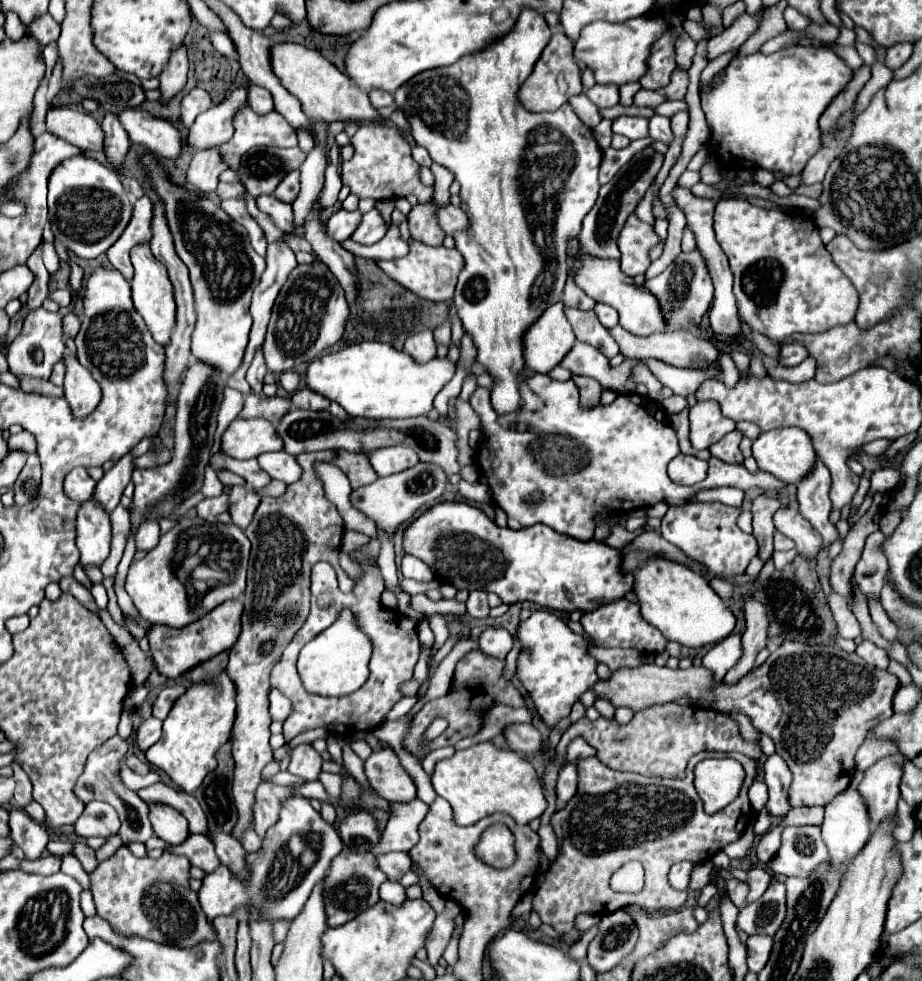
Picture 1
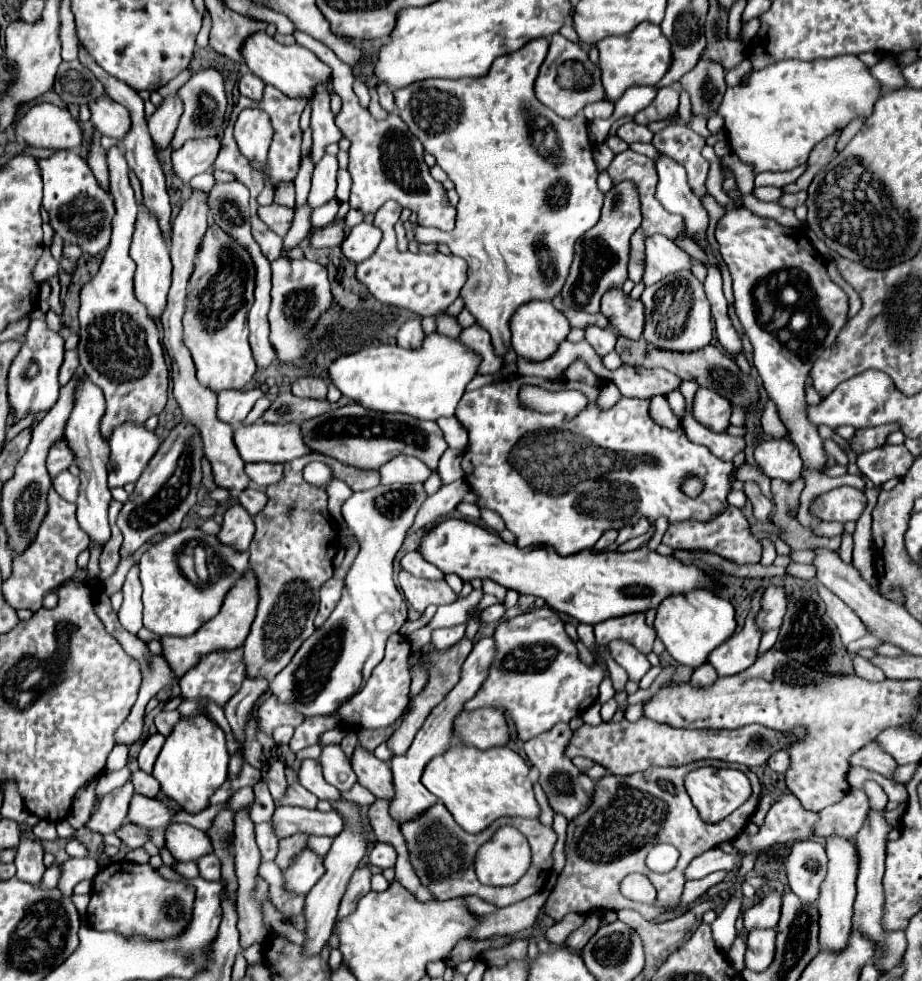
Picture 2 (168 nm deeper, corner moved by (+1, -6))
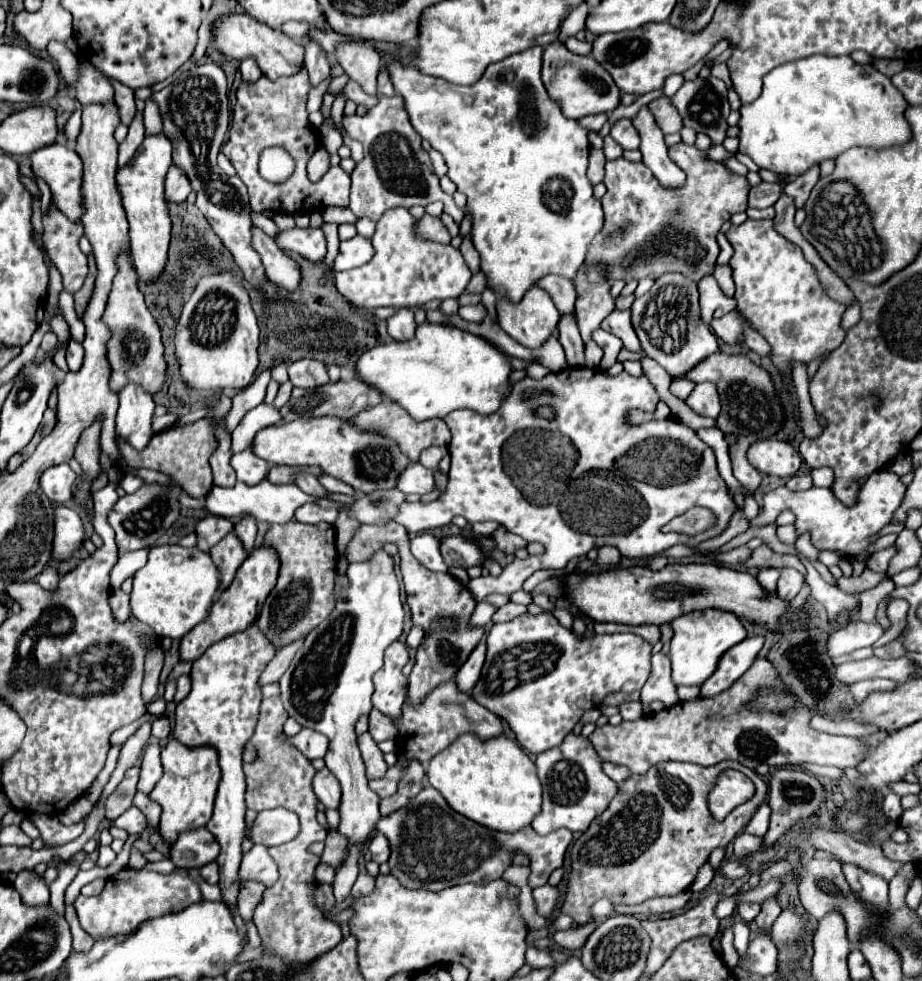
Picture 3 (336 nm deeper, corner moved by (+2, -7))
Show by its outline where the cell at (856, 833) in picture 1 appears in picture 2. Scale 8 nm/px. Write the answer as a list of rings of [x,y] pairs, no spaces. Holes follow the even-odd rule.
[[[829,836],[825,842],[829,856],[829,872],[823,882],[817,908],[819,908],[819,944],[821,950],[839,952],[847,948],[847,940],[851,934],[851,916],[855,902],[855,876],[857,876],[857,848],[853,840],[841,836]]]

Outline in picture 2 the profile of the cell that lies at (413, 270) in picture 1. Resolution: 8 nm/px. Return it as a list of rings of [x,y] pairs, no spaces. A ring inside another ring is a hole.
[[[385,202],[377,214],[375,214],[375,226],[383,232],[383,240],[377,248],[377,252],[357,266],[355,278],[383,304],[391,304],[397,308],[405,308],[409,312],[415,312],[419,316],[435,316],[441,310],[447,310],[447,306],[459,296],[459,290],[463,288],[467,280],[467,262],[453,254],[441,254],[441,252],[399,252],[397,250],[397,236],[395,236],[395,222],[401,216],[401,206],[391,202]]]

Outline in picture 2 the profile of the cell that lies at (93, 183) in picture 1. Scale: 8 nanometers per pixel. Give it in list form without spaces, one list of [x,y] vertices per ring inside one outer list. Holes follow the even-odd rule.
[[[57,150],[49,158],[39,160],[39,170],[41,170],[41,178],[43,178],[43,206],[49,212],[53,230],[63,238],[65,244],[79,244],[83,248],[83,252],[87,252],[91,256],[105,250],[109,244],[109,238],[111,238],[111,220],[115,214],[113,198],[99,186],[91,168],[87,166],[85,158],[81,158],[73,150]]]

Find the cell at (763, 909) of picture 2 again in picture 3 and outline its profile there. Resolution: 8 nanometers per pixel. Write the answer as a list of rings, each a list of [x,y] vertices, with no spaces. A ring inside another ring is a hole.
[[[740,903],[740,905],[738,905],[738,913],[740,913],[740,917],[742,917],[746,923],[754,921],[754,917],[756,917],[760,911],[762,911],[762,907],[756,905],[756,903]]]

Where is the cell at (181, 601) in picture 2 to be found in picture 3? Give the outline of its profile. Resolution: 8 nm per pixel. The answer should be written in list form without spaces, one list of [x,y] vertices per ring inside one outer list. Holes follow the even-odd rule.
[[[158,545],[150,549],[148,563],[134,575],[134,589],[130,595],[132,615],[146,623],[156,637],[170,637],[180,639],[188,631],[192,631],[198,623],[202,623],[212,607],[214,595],[220,591],[220,573],[214,565],[210,553],[200,551],[198,547],[182,547],[182,545]]]

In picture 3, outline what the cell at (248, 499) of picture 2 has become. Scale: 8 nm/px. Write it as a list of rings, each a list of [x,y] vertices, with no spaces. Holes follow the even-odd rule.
[[[244,515],[244,517],[234,525],[234,531],[236,531],[238,539],[240,539],[240,541],[244,541],[242,545],[246,547],[246,551],[250,551],[250,549],[252,549],[252,545],[254,545],[256,531],[258,531],[258,527],[256,527],[256,525],[258,525],[258,523],[256,523],[256,519],[254,519],[252,515]]]

